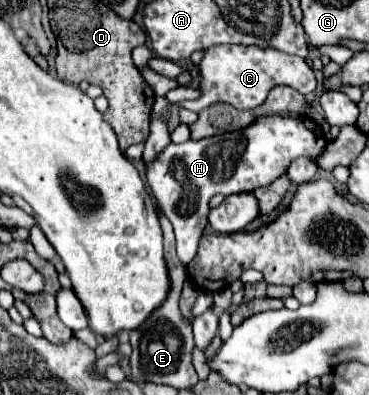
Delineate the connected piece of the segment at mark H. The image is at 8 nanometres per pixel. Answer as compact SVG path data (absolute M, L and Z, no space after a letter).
M267 116L253 122L247 130L219 134L205 140L189 140L185 144L165 146L155 160L145 168L147 182L153 190L159 210L169 218L177 238L177 254L183 264L197 254L199 240L205 230L209 200L215 194L253 192L259 186L271 184L287 172L293 158L317 158L325 150L325 136L317 122L303 116Z

